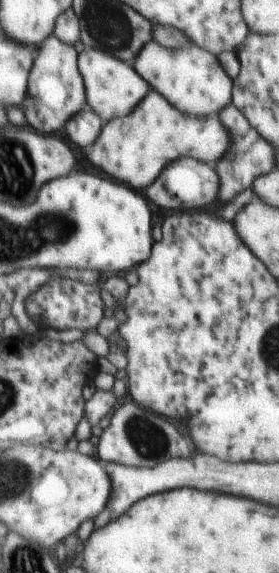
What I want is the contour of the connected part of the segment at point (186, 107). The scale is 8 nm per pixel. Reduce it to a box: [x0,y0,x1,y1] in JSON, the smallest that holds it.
[132,39,232,117]

